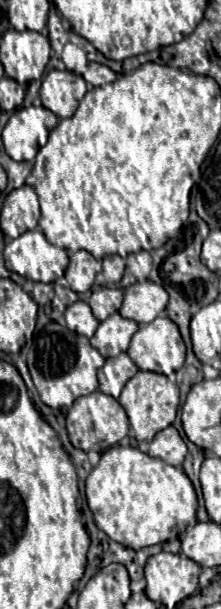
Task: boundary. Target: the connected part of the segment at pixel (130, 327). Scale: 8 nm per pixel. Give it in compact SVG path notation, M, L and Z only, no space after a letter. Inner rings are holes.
M114 313L98 325L90 343L104 357L118 357L128 349L128 343L136 331L138 331L136 323L124 319L120 313Z

